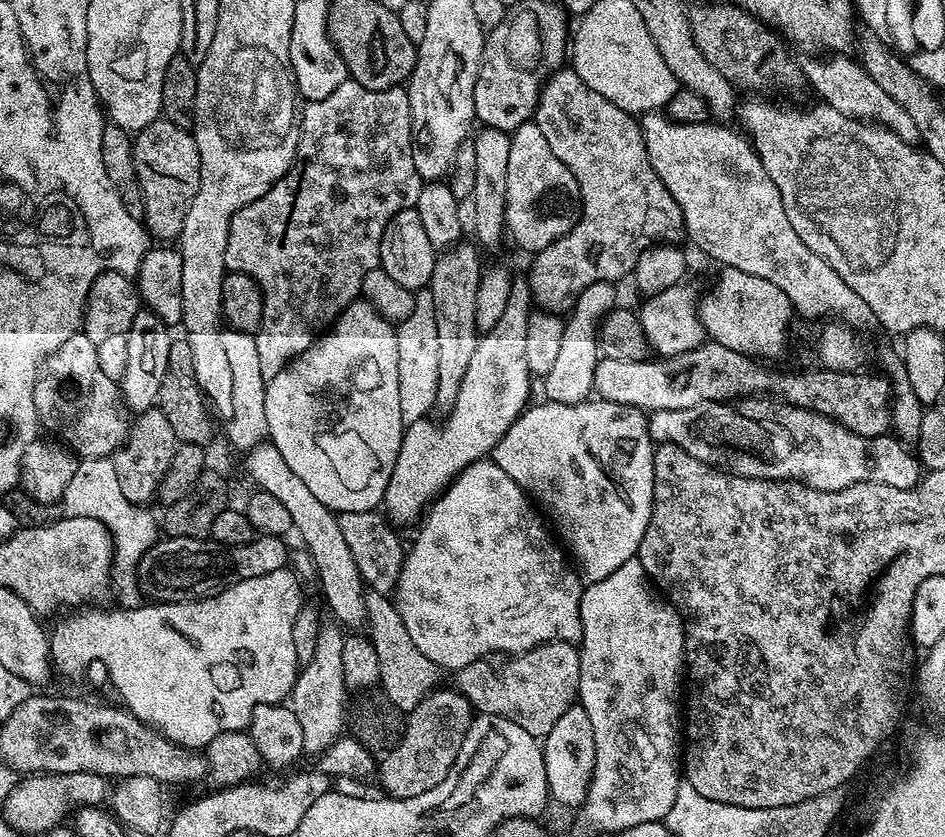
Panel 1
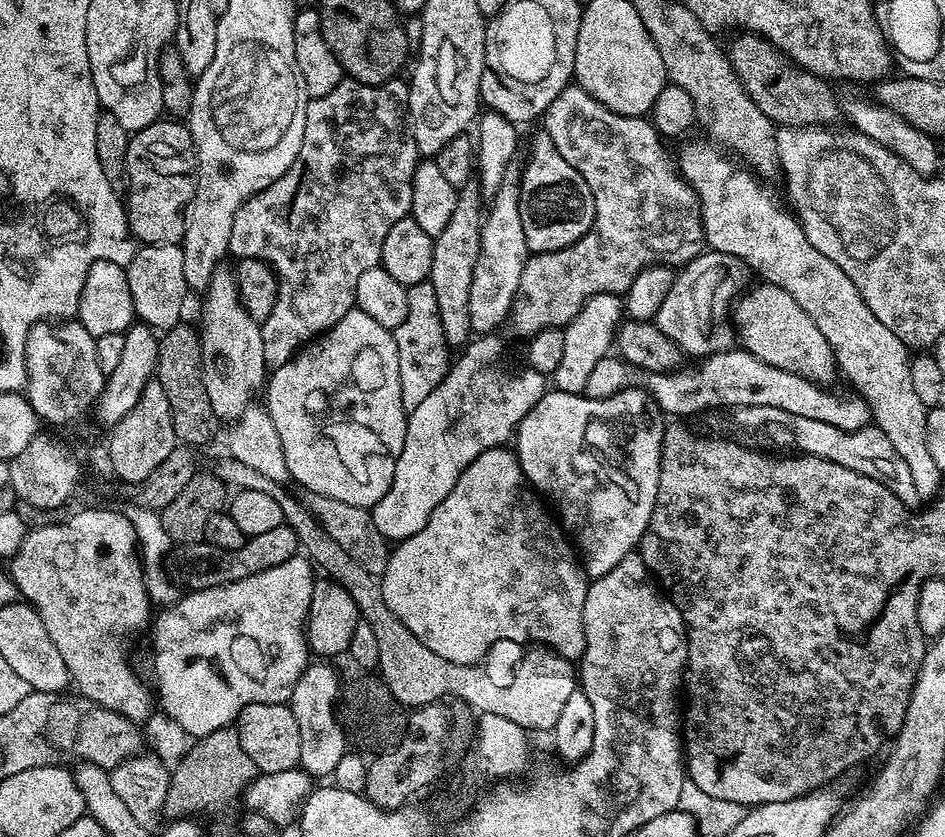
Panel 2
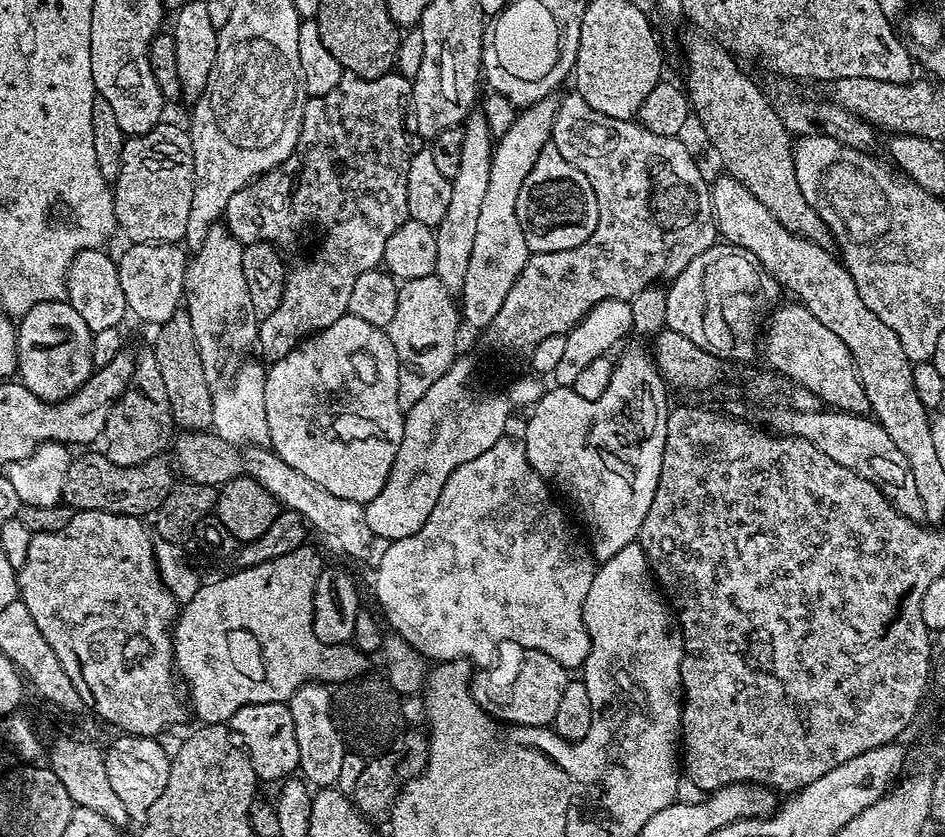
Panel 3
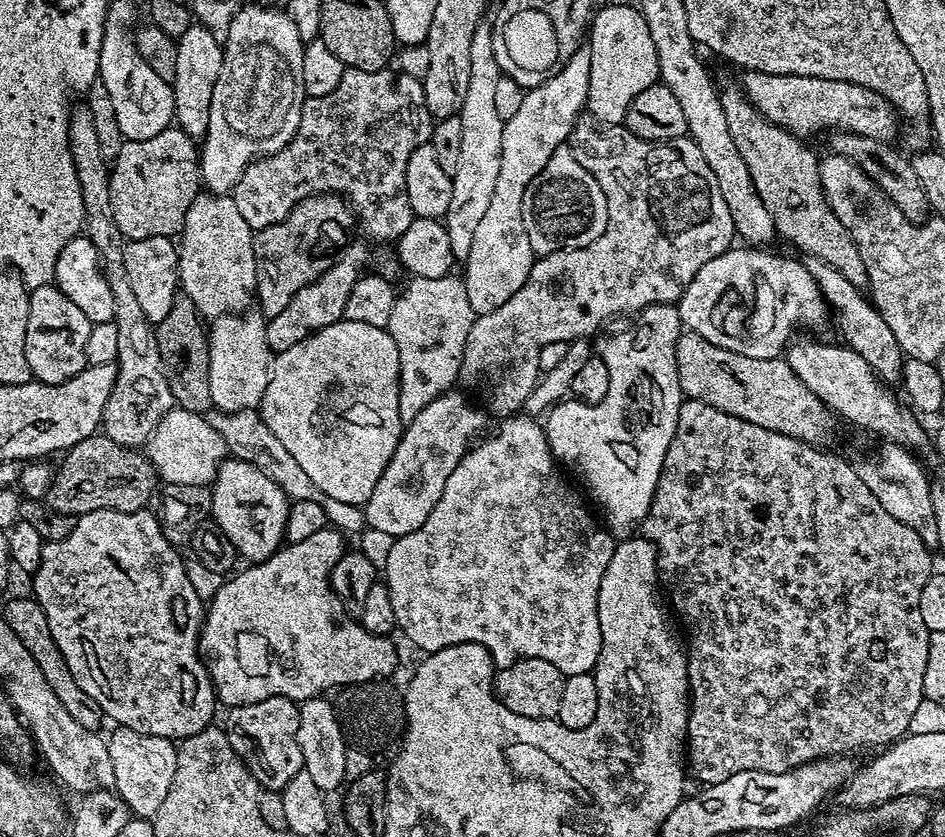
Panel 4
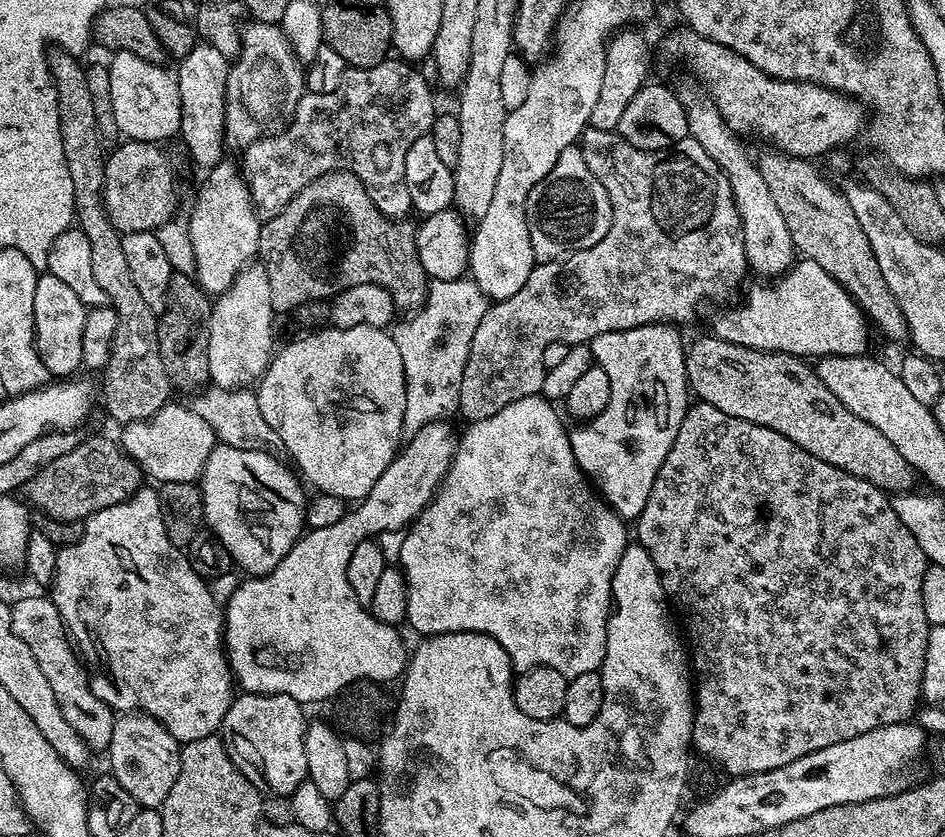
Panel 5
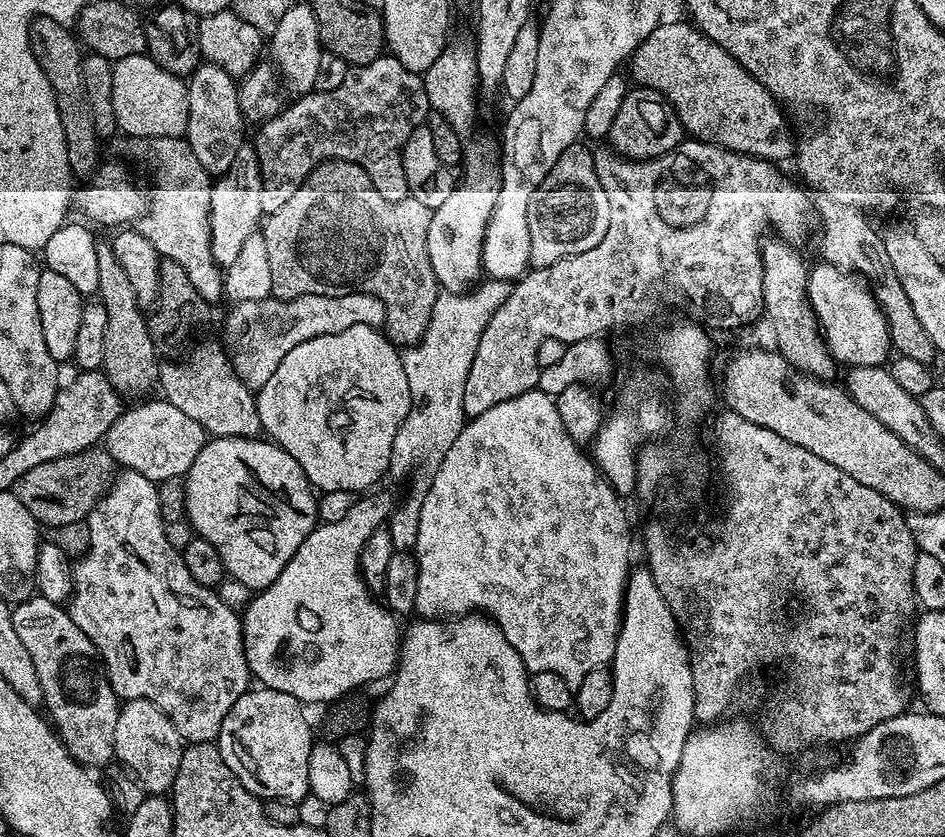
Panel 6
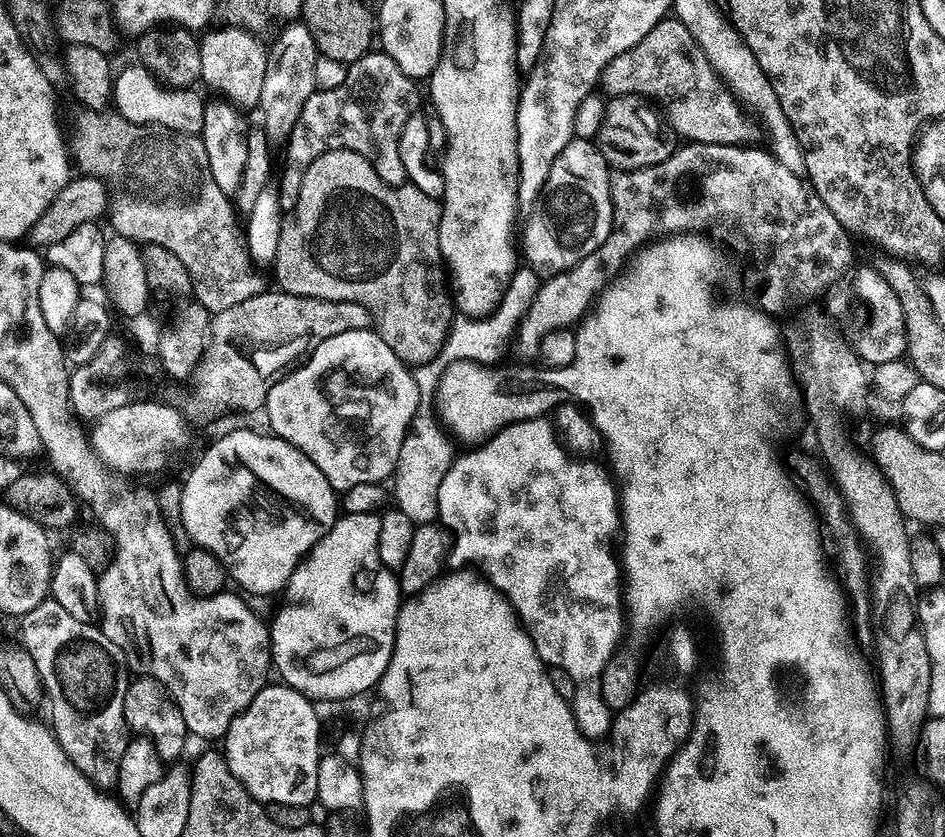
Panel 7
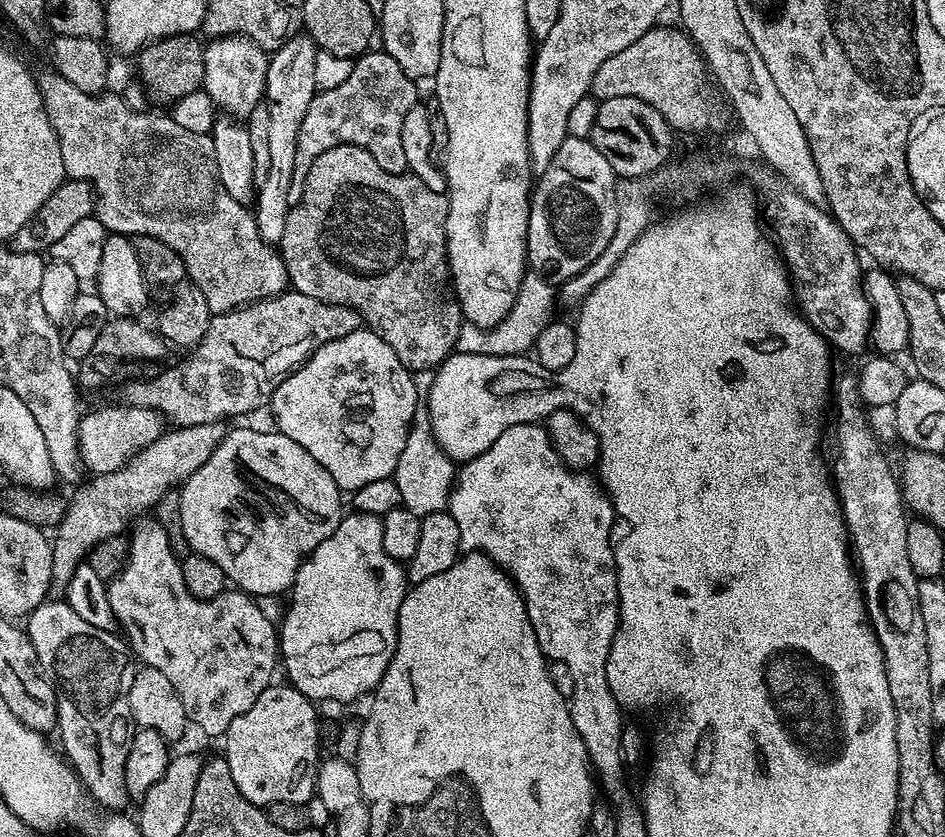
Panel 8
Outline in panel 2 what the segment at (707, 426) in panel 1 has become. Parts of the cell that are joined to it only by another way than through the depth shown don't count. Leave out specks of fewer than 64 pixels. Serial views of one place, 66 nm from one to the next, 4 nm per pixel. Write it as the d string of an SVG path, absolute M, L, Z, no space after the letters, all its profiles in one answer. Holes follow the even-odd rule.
M774 406L737 408L731 416L731 435L745 448L783 450L788 454L826 458L830 462L838 462L838 466L846 466L846 470L854 470L866 478L882 482L882 486L889 488L906 505L912 506L917 503L914 477L911 476L909 467L898 454L898 450L890 446L890 438L886 438L886 434L882 434L878 427L869 426L857 432L847 432L838 430L838 426L817 422L815 418L801 418L799 414L790 414Z

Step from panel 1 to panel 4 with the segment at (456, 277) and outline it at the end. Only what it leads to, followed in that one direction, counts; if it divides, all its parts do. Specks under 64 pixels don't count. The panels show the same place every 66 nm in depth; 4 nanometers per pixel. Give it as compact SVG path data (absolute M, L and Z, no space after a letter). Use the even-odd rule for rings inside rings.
M482 22L474 30L474 42L470 42L470 82L466 85L466 98L458 113L462 122L462 150L458 154L458 170L451 173L450 206L442 218L444 229L450 238L452 255L460 262L467 261L470 246L474 243L474 230L478 230L481 218L490 207L502 158L502 130L505 121L498 118L498 110L494 110L494 94L502 73L494 62L493 35L493 29L489 25L487 28L487 23Z

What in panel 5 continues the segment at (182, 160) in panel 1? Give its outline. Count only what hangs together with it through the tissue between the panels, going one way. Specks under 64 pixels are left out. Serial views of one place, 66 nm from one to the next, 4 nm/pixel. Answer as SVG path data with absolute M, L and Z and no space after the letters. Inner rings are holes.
M129 140L117 143L104 162L104 208L110 222L125 232L156 232L176 212L176 172L159 143Z

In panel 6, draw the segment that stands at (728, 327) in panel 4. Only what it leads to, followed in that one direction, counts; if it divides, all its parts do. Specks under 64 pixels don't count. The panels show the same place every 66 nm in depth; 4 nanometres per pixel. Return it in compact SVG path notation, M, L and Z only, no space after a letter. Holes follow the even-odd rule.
M820 262L817 265L808 274L808 300L832 359L839 365L854 368L883 365L889 359L888 352L893 351L892 339L871 287L861 277L842 272L833 264Z

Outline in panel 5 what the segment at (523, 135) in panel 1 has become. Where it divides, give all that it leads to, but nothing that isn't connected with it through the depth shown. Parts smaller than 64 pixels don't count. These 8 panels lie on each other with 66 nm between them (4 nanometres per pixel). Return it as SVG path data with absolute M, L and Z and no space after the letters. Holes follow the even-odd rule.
M576 146L562 150L558 162L554 162L554 170L550 170L534 190L530 190L524 205L530 246L540 262L579 254L602 242L602 238L606 238L606 230L610 230L610 198L602 182L590 174L590 166L586 166L586 158Z

